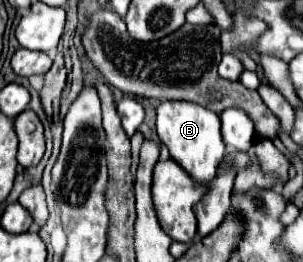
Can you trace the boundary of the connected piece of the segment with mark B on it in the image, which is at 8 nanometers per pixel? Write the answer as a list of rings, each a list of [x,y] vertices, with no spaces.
[[[162,101],[156,109],[156,133],[166,143],[170,157],[180,163],[194,181],[212,181],[226,147],[220,135],[220,119],[214,111],[190,101]]]

